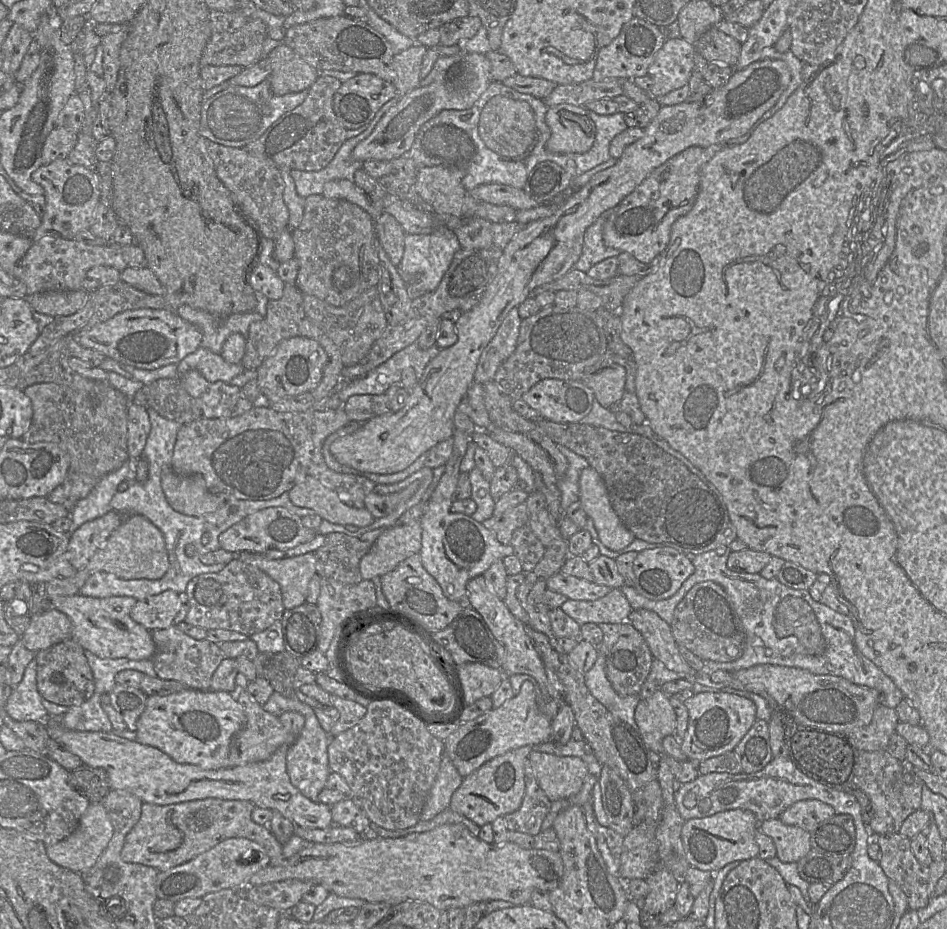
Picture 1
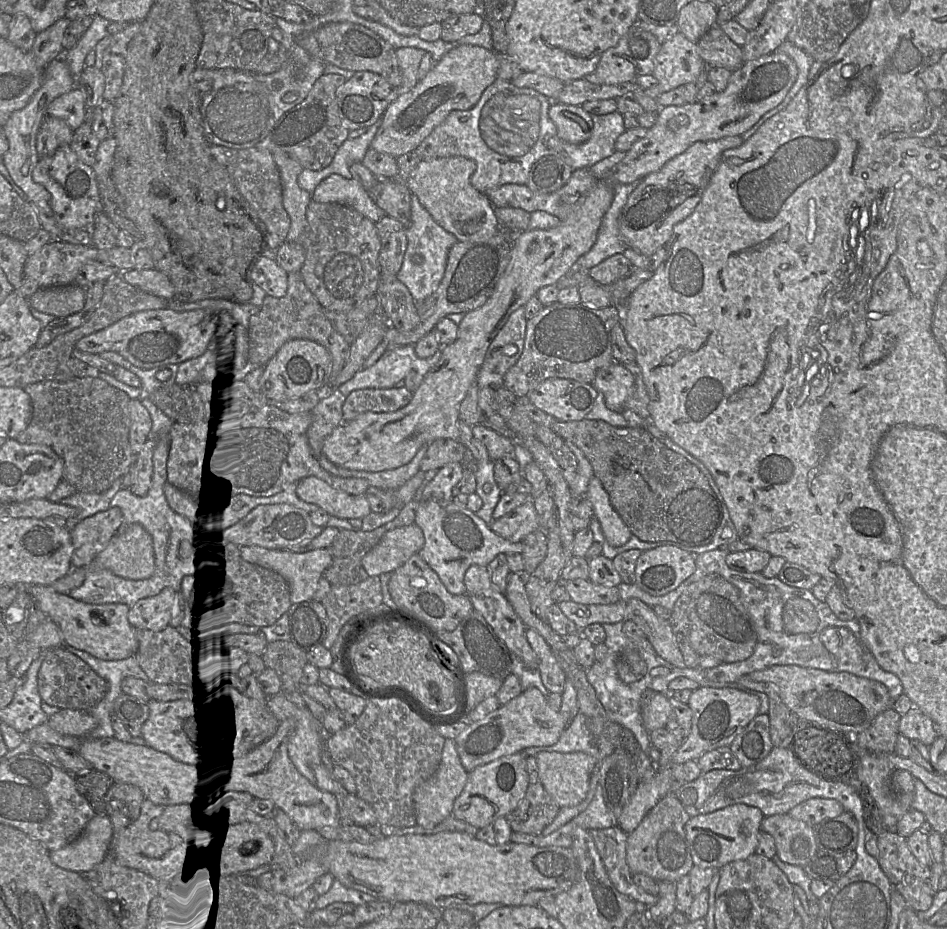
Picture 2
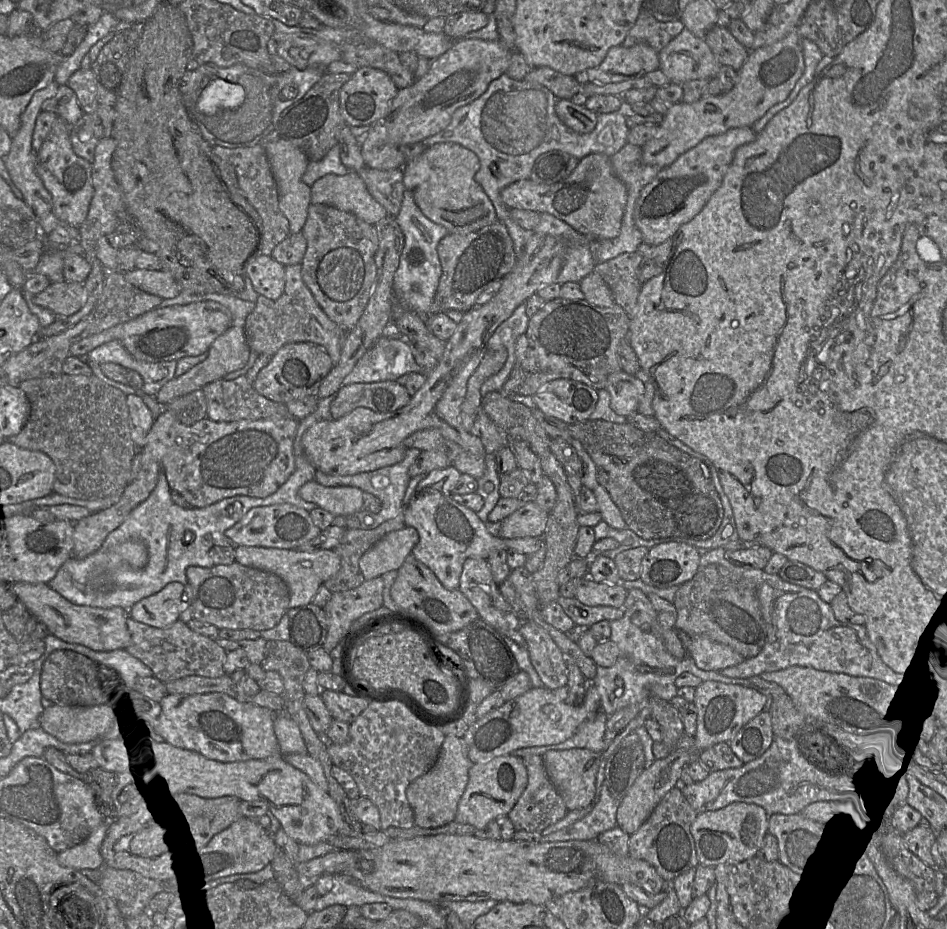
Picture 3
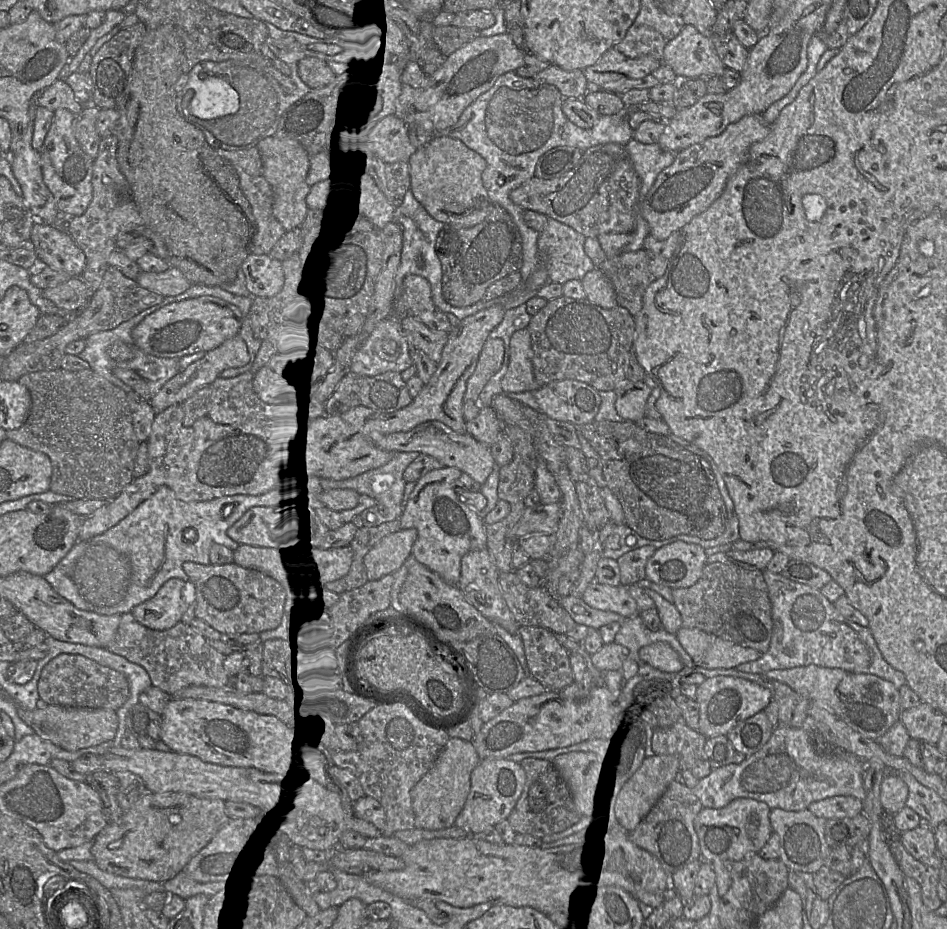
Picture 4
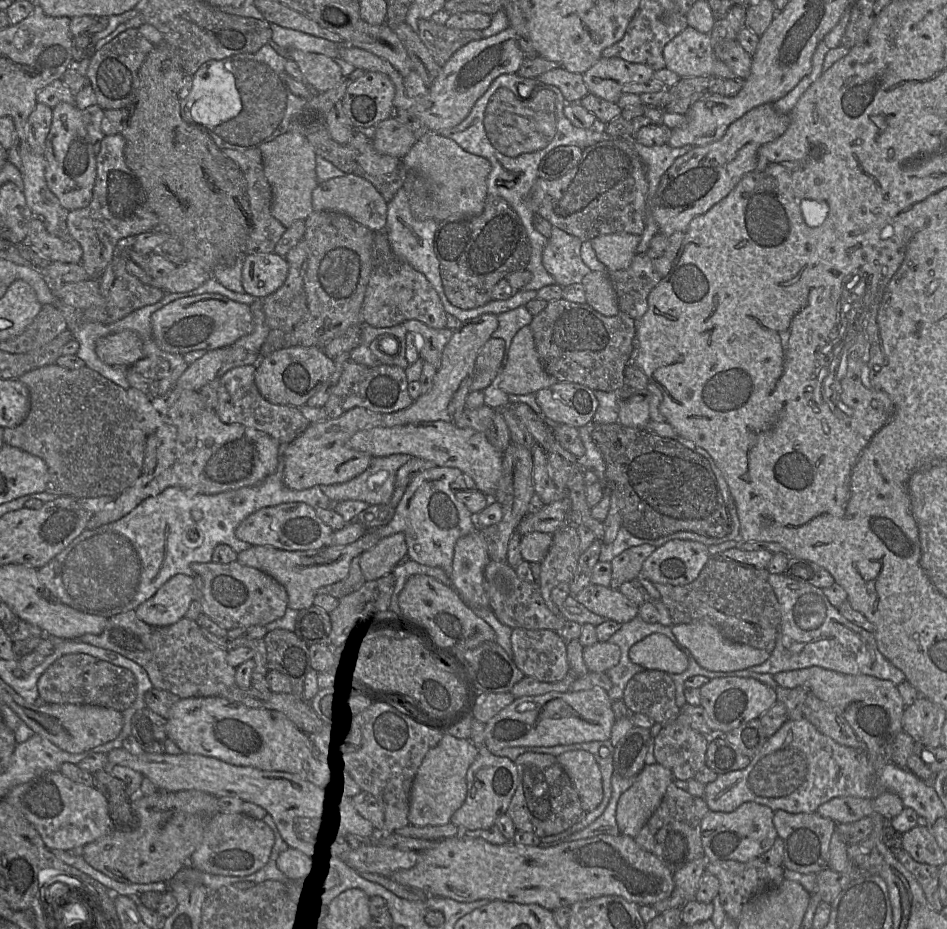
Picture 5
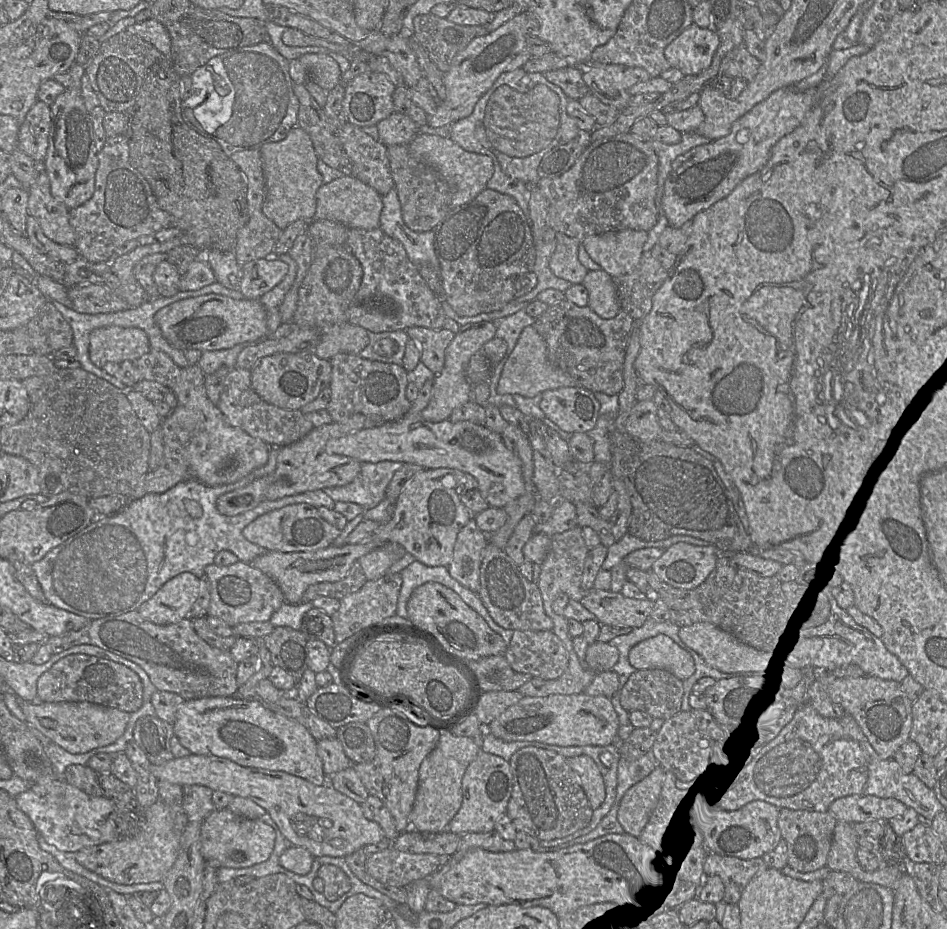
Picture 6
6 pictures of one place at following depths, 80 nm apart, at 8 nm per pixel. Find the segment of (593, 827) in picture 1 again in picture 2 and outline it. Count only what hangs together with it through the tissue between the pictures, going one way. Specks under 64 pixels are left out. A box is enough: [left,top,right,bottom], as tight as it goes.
[587,827,656,905]

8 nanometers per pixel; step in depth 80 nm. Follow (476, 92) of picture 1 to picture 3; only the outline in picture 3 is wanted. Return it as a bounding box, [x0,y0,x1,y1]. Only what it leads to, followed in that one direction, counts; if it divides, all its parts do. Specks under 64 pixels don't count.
[382,39,510,146]

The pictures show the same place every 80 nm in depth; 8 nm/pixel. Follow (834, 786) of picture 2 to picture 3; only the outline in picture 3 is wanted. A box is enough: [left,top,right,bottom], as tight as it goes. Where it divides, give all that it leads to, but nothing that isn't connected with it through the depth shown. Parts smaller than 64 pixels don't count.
[681,737,863,815]

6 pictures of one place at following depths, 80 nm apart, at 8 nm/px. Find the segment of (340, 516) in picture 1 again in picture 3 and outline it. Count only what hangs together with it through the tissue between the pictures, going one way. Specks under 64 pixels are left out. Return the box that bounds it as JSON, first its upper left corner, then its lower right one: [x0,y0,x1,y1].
[299,480,363,516]

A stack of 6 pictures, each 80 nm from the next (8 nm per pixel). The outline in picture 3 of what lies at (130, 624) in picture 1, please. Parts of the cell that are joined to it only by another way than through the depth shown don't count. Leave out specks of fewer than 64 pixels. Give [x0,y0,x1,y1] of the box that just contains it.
[11,582,131,651]

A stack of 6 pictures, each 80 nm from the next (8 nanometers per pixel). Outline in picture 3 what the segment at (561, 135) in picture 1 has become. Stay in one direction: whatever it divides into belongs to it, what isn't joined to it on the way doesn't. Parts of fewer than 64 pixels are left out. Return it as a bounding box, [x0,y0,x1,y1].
[555,98,597,134]

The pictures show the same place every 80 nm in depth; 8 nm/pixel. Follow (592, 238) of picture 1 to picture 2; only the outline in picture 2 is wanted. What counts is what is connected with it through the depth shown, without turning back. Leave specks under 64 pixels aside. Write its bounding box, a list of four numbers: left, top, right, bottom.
[576,183,637,271]

